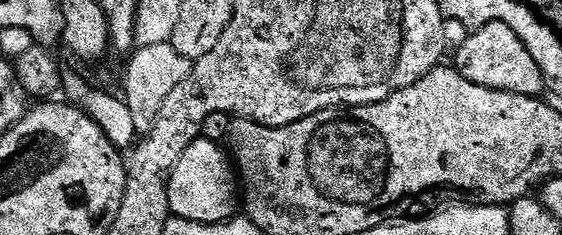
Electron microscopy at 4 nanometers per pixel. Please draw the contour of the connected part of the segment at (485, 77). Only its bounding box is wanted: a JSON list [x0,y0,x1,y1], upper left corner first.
[458,23,546,97]

